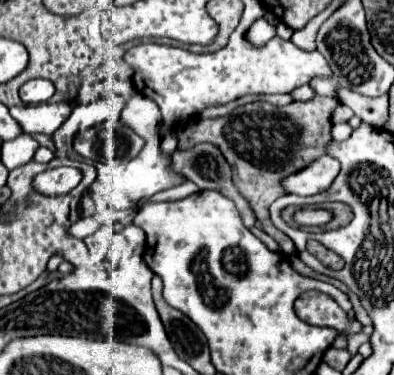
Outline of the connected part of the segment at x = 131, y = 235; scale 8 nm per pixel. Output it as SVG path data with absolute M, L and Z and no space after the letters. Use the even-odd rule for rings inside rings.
M130 224L130 226L126 226L124 228L124 236L126 236L126 240L130 242L130 244L138 244L138 246L144 246L144 232L136 226L136 224Z

